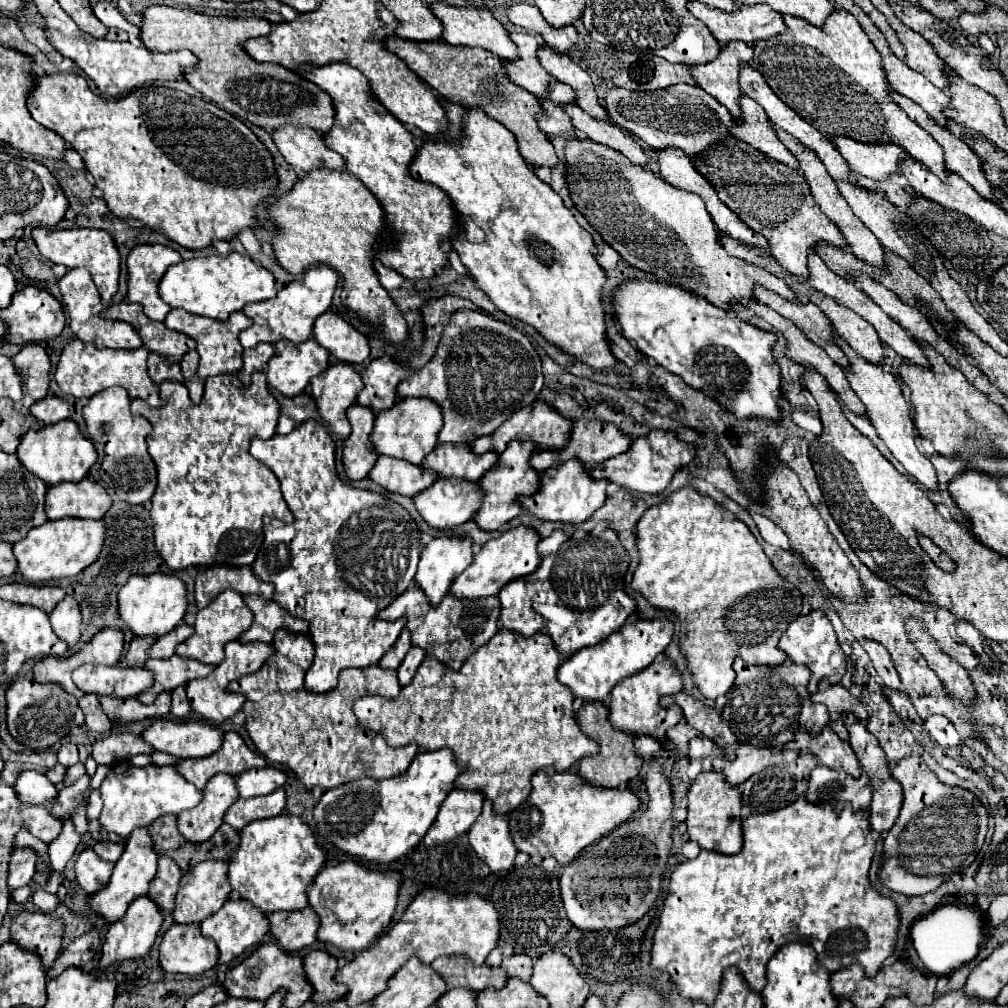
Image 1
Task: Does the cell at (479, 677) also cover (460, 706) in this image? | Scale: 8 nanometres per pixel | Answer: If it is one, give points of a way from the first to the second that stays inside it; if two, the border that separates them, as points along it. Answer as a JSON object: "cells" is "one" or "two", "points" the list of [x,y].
{"cells":"one","points":[[469,694]]}

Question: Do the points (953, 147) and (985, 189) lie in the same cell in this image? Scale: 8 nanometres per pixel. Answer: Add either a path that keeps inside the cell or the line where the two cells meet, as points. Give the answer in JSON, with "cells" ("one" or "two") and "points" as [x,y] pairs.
{"cells":"one","points":[[963,169]]}

